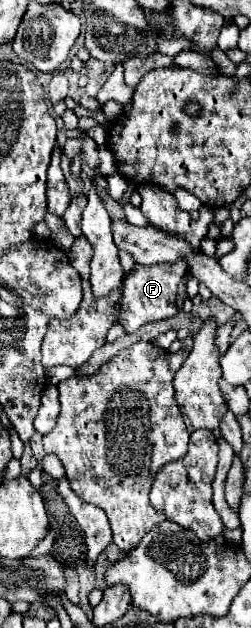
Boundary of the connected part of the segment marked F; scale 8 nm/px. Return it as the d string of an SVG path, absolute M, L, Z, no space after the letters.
M183 258L171 264L153 264L153 266L135 264L135 268L123 280L123 296L119 304L119 322L125 326L125 330L137 332L143 324L175 316L179 312L177 288L185 274L187 262Z

